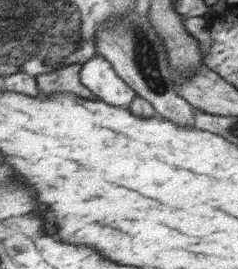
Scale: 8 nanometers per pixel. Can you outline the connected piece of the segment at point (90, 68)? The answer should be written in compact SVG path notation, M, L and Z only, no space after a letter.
M96 54L81 65L81 82L106 103L128 108L135 91L115 72L112 64Z

